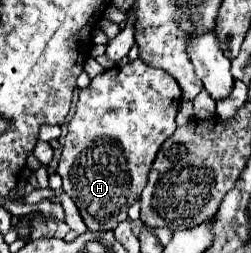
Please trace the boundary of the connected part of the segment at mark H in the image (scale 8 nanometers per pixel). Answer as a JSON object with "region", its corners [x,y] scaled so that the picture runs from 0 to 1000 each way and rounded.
{"region":[[[562,237],[458,261],[378,300],[347,348],[315,364],[299,458],[275,482],[251,609],[227,656],[227,688],[251,704],[251,751],[307,806],[347,909],[426,917],[458,909],[474,877],[506,870],[514,814],[554,791],[570,735],[586,727],[594,664],[625,617],[641,569],[697,522],[697,458],[721,411],[721,348],[657,277],[602,269]]]}

